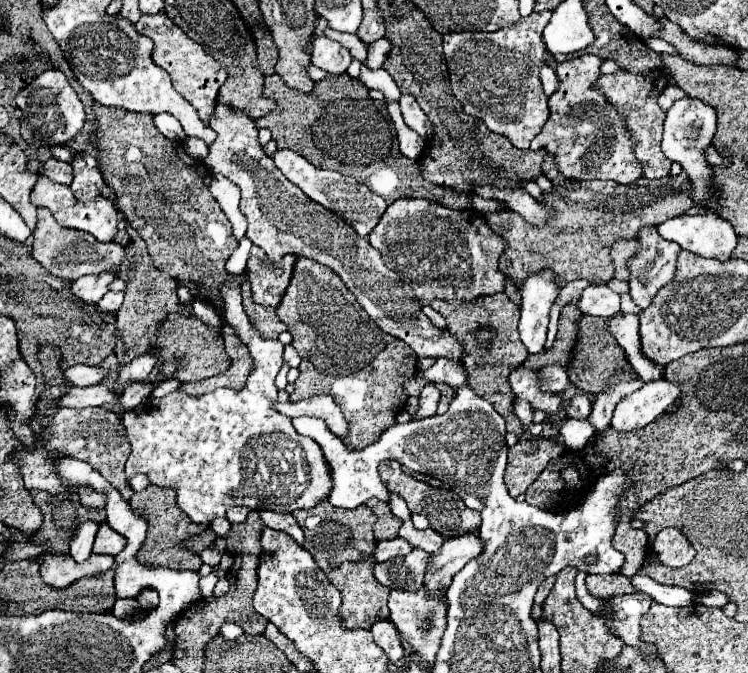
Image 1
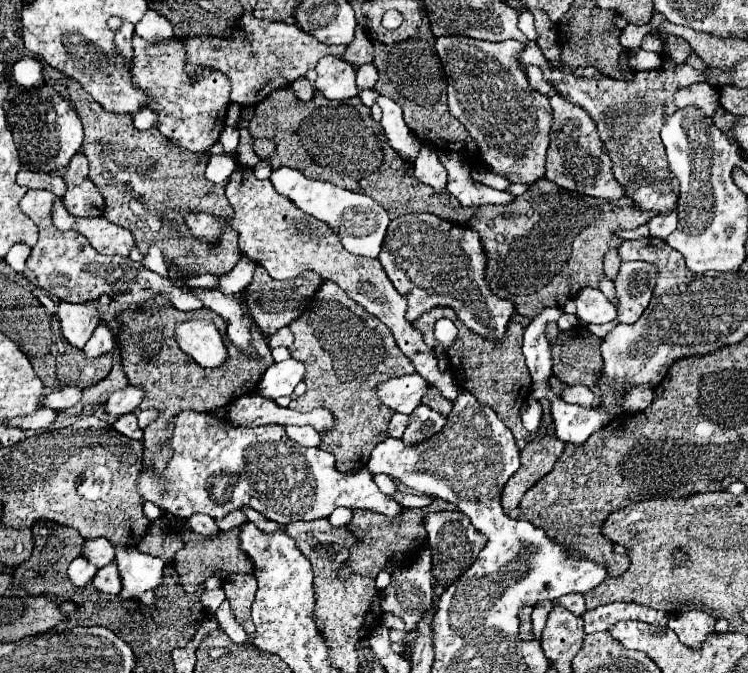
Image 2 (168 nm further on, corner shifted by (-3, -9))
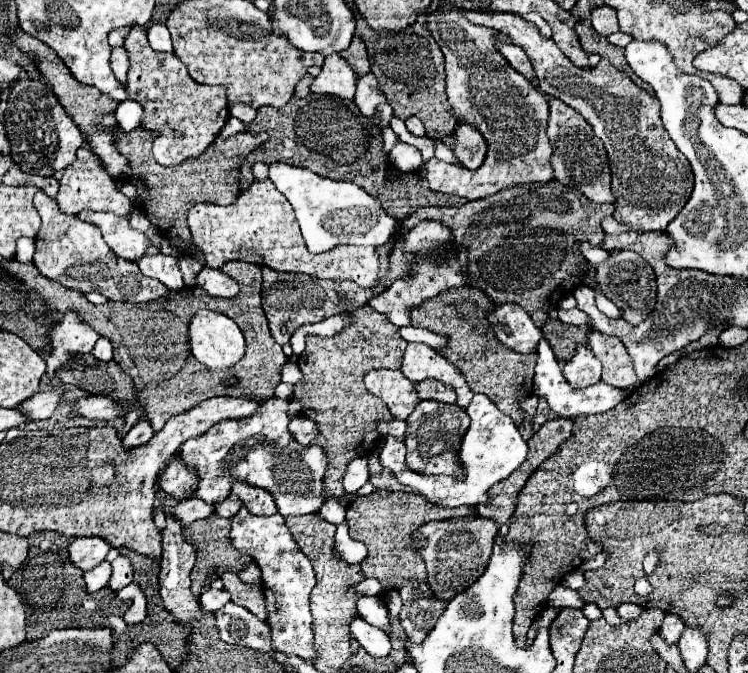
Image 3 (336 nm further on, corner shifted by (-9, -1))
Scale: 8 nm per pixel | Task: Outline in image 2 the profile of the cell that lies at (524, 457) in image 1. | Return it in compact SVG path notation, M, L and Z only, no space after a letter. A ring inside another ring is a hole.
M537 437L527 443L527 447L521 451L521 467L513 473L513 477L507 481L503 489L503 509L515 509L525 495L527 489L531 489L541 477L545 477L553 465L557 463L559 453L565 449L565 443L557 437Z

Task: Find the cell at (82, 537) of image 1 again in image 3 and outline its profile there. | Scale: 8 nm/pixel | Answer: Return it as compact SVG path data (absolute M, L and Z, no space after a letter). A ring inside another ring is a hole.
M103 561L101 565L97 565L95 569L91 569L91 571L87 571L83 577L85 577L85 583L87 583L87 589L93 593L93 591L99 591L99 589L103 589L107 583L109 583L109 579L111 579L111 563L107 563L107 561Z

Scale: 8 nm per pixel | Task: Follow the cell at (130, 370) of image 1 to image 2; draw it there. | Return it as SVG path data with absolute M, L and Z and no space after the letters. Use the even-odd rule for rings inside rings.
M125 385L123 389L117 389L105 403L105 411L119 417L125 413L131 413L139 407L139 403L143 401L143 393L141 389L133 387L133 385Z

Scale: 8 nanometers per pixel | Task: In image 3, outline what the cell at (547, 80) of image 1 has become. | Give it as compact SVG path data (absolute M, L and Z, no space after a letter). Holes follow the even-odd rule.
M495 43L495 49L497 49L503 57L507 57L507 63L509 63L515 71L519 71L519 73L525 75L525 77L531 77L531 75L533 75L535 69L533 69L529 57L525 57L525 51L519 51L519 47L515 47L515 45L511 45L511 43Z

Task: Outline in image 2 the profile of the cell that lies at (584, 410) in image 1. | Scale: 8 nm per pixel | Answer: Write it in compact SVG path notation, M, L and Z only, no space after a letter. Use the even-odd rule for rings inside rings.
M573 385L573 387L565 387L563 389L563 399L567 403L573 403L573 405L593 407L595 399L597 399L597 393L587 389L587 387L583 387L583 385Z

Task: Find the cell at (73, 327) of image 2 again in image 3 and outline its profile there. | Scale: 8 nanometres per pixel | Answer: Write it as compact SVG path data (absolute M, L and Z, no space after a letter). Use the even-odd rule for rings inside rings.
M67 313L65 319L49 331L51 337L51 353L39 351L39 355L47 363L47 377L55 379L59 369L73 369L73 359L77 355L91 353L99 335L83 323L75 313Z

